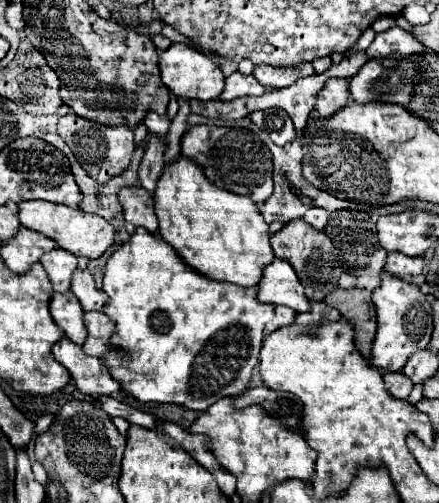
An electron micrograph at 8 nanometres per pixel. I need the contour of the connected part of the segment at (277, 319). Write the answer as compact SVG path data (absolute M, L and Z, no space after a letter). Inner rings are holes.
M275 307L275 317L273 317L273 321L265 327L265 331L263 331L263 337L267 337L267 335L271 335L273 331L277 331L277 329L281 329L281 327L285 327L285 325L291 325L295 321L295 313L291 311L291 309L285 309L285 307Z

